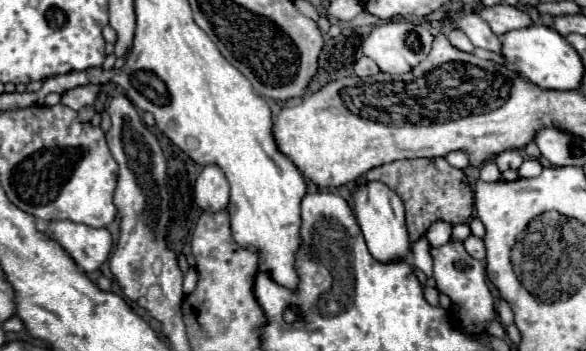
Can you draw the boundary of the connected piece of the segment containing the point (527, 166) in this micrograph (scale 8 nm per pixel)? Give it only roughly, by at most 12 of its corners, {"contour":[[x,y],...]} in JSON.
{"contour":[[526,160],[518,170],[520,178],[536,178],[542,172],[538,160]]}

